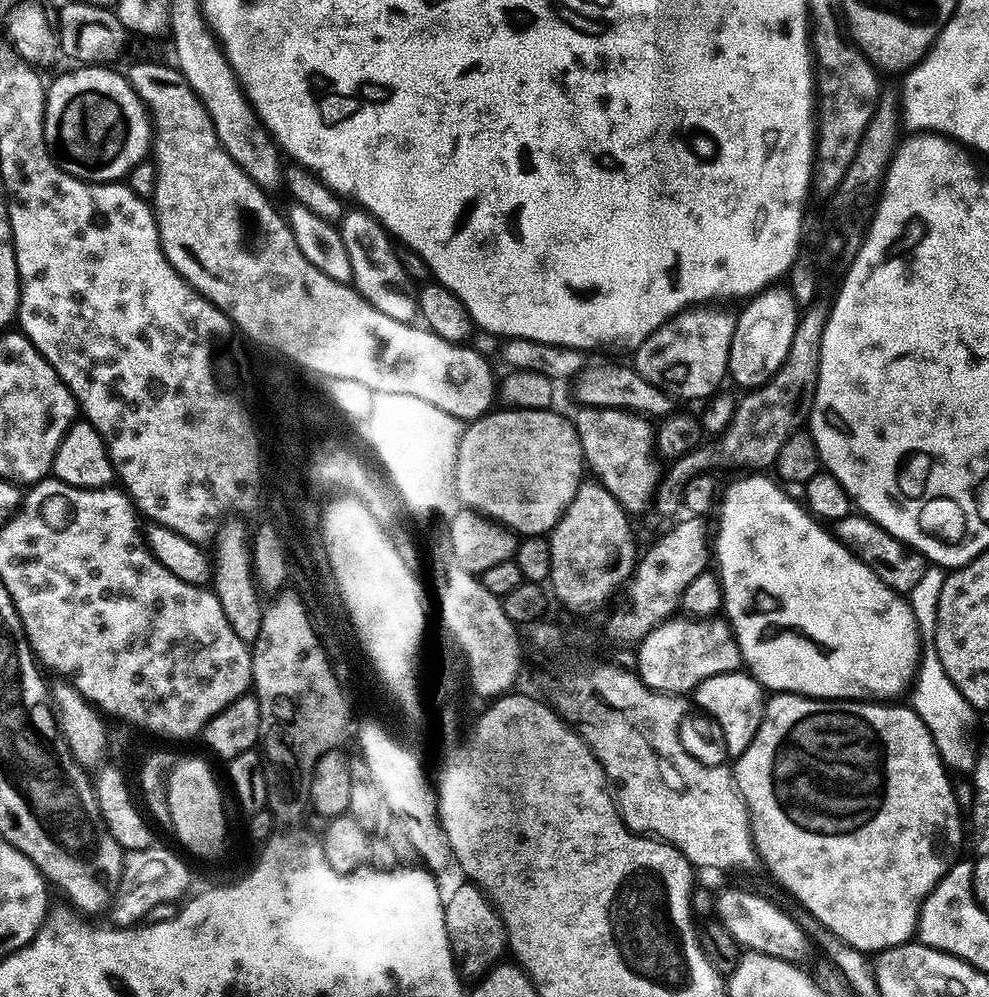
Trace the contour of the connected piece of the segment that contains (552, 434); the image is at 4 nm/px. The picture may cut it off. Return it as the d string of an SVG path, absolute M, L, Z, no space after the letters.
M522 408L496 411L489 411L478 424L481 428L480 449L476 452L476 466L474 465L478 480L480 478L484 483L484 488L492 499L497 521L517 533L540 536L567 517L580 485L585 483L586 448L582 445L573 422L558 413L548 412L546 409Z

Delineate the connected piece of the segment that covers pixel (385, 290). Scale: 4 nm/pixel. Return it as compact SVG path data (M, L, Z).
M356 206L345 211L344 217L338 221L338 229L350 258L351 287L355 288L362 298L366 298L370 306L382 310L382 314L398 318L398 322L413 323L420 310L418 288L406 274L398 258L393 237L388 235L378 218Z

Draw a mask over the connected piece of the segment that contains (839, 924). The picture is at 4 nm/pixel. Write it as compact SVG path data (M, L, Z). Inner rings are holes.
M778 692L769 695L764 707L764 719L760 722L760 729L756 732L751 743L749 743L741 752L740 761L734 764L734 775L736 784L740 787L740 795L744 797L744 805L748 807L748 822L752 825L752 844L755 847L756 855L759 863L764 863L768 867L768 872L800 903L799 907L803 911L809 912L814 918L818 918L818 922L822 922L822 926L826 926L826 930L830 930L838 938L842 938L842 942L846 942L850 946L854 946L858 951L865 954L879 954L888 948L893 948L899 944L909 943L917 935L918 925L920 923L920 907L924 904L924 899L934 890L934 886L938 886L938 882L956 863L961 855L960 847L964 844L964 824L960 821L960 804L956 801L956 792L952 789L952 780L949 769L944 763L944 759L940 756L934 744L934 738L930 734L930 730L926 726L926 722L922 722L922 718L918 718L918 714L911 706L904 708L895 708L897 705L892 702L865 702L862 700L817 700L815 696L797 696L795 692Z

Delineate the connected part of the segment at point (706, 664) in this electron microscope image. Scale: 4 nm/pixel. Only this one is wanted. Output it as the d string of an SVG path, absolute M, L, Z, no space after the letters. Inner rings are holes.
M680 614L657 625L639 641L638 674L656 692L692 694L698 685L706 682L706 678L714 678L714 674L737 671L742 664L742 651L734 635L733 625L728 622L719 624L716 620L718 619L689 618Z

